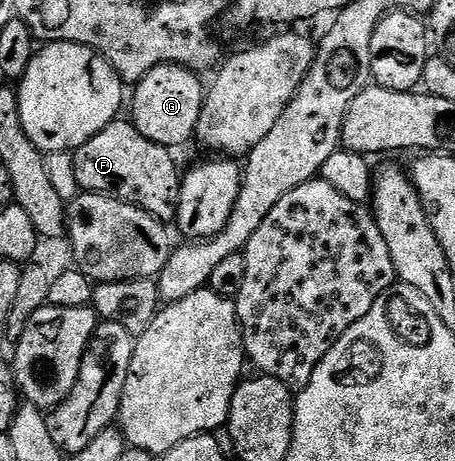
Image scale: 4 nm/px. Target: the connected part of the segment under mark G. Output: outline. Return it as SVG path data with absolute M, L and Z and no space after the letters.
M161 64L144 78L137 81L134 92L134 116L132 122L152 142L171 150L177 150L181 144L195 139L198 131L198 119L202 103L206 97L203 77L193 68L185 68L179 64Z

